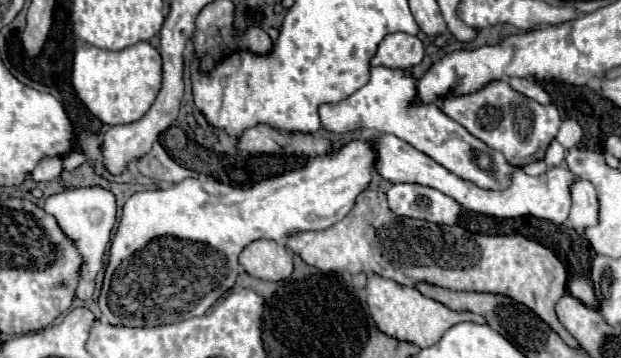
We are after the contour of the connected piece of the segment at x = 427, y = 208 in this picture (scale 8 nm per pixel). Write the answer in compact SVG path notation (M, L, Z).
M398 183L392 185L388 191L388 205L398 217L414 217L426 219L438 225L458 225L460 221L460 203L452 197L444 195L438 189L412 185L412 183Z

